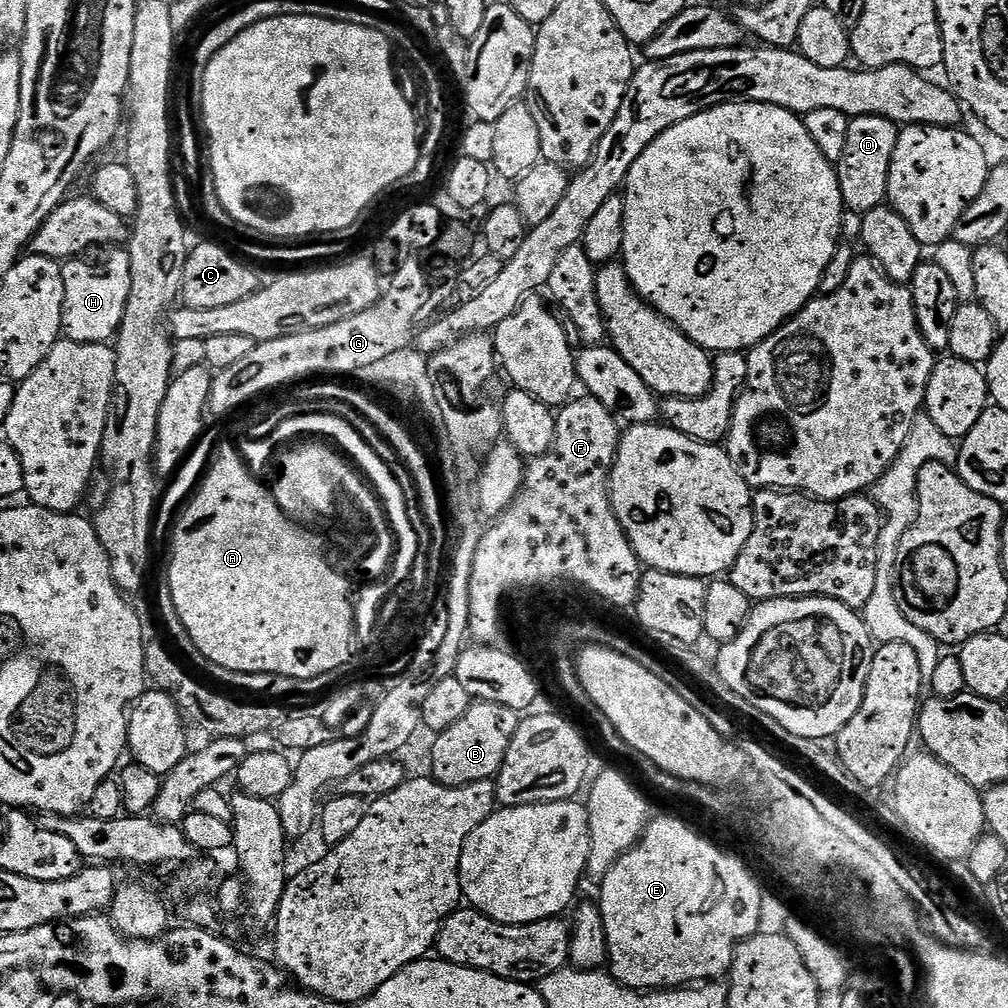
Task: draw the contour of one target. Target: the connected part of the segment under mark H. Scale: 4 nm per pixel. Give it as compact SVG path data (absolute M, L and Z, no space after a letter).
M116 250L112 254L109 260L100 260L97 264L91 264L88 258L73 258L63 265L64 305L60 327L67 339L107 344L119 332L132 285L130 258L124 250Z

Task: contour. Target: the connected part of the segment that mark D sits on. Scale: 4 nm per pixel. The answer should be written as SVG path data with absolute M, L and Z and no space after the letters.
M853 116L848 125L850 131L846 134L846 150L842 150L842 158L834 167L845 209L863 214L887 201L890 162L900 134L898 125L884 116Z

